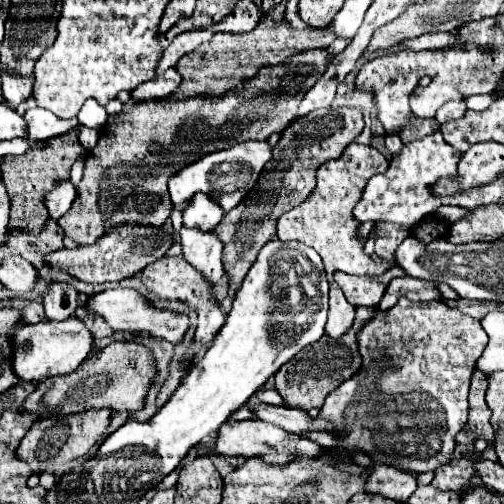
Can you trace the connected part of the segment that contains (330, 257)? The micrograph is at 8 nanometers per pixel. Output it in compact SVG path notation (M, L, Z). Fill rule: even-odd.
M350 143L344 149L342 157L330 159L318 169L318 177L316 177L318 183L316 183L314 191L310 193L310 197L304 203L300 203L298 207L294 207L292 211L284 213L276 223L278 239L288 237L286 241L290 241L290 239L302 241L304 245L316 249L324 261L324 269L326 269L328 281L330 281L330 309L328 309L326 335L332 339L338 339L340 335L344 335L350 329L350 325L354 321L354 311L356 311L356 307L348 305L346 297L336 287L332 273L344 271L344 273L356 273L356 275L380 275L386 269L396 266L394 253L398 245L410 234L395 223L375 223L377 232L374 252L382 259L382 263L372 263L372 259L368 259L368 255L364 253L362 241L358 239L360 223L354 219L354 213L352 213L354 205L352 203L360 201L368 179L376 173L382 173L386 167L388 167L388 159L382 153L378 153L374 147ZM390 244L393 244L391 246L394 249L387 250Z

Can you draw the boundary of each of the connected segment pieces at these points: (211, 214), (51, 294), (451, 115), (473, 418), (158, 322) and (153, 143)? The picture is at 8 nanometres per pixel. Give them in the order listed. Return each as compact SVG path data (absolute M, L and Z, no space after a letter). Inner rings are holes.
M194 195L192 203L184 209L184 227L198 229L198 231L210 231L222 221L222 217L224 217L222 207L212 203L208 195Z
M52 283L44 297L44 311L48 321L62 321L74 315L78 307L78 293L68 283Z
M452 101L452 103L442 105L436 111L436 117L434 119L442 125L442 123L446 123L450 119L460 119L460 115L464 115L464 111L466 111L466 103L464 101Z
M474 371L472 383L470 383L470 393L468 393L470 413L468 413L468 421L466 421L464 429L456 435L458 443L474 443L478 439L486 439L488 445L494 443L494 439L492 439L494 431L490 425L490 409L484 401L486 387L488 387L486 375L480 375L480 371Z
M106 289L100 293L94 293L86 301L86 311L92 317L102 317L106 325L110 325L114 331L122 333L148 333L152 337L166 339L170 343L178 343L188 329L188 317L182 313L162 311L148 307L148 303L134 291L134 289Z
M310 49L296 53L292 59L288 59L288 63L282 63L280 67L272 69L264 67L264 71L260 71L260 75L256 75L256 79L252 79L248 87L236 87L236 91L228 91L228 95L216 103L200 97L170 105L142 101L130 105L124 113L114 115L112 119L108 119L108 127L98 139L96 147L88 151L84 175L70 211L58 219L58 225L64 229L64 235L72 239L76 245L92 245L102 235L110 233L122 223L154 229L162 227L172 213L172 201L168 199L166 189L166 183L172 175L176 175L182 167L194 163L196 159L202 159L208 153L228 149L232 145L246 141L264 141L272 133L282 133L284 127L288 127L288 123L296 117L296 111L306 91L326 71L326 65L328 65L328 53L324 49Z

